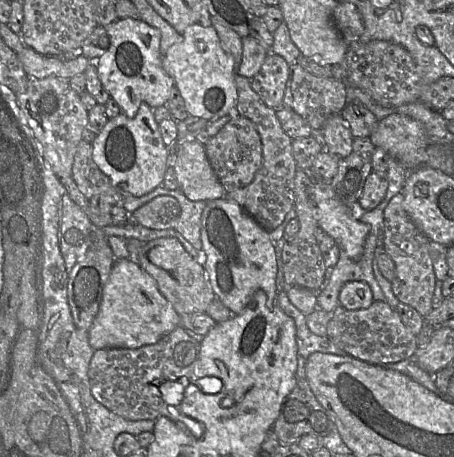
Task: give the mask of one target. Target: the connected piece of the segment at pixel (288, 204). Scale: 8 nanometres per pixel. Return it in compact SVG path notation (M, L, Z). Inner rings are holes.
M235 74L237 114L248 118L256 127L262 143L262 164L248 185L226 193L225 198L237 202L263 229L268 232L278 227L293 209L293 180L297 169L292 153L292 139L284 132L276 110L268 107L251 87L250 79Z

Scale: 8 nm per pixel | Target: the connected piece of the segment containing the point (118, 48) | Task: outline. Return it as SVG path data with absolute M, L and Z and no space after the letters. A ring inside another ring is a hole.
M134 18L117 19L105 28L109 45L98 58L97 74L103 88L117 102L122 113L133 118L142 102L152 108L165 105L175 84L163 68L159 29Z

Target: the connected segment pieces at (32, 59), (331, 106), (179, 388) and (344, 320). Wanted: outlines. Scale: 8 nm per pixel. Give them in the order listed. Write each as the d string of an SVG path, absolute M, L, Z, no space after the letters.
M27 46L17 55L29 78L57 77L68 81L72 76L85 72L89 64L89 59L83 54L73 58L46 56Z
M297 62L290 64L283 96L283 107L299 114L312 129L321 129L325 121L346 105L346 86L334 77L320 77L305 70Z
M182 326L165 335L155 344L137 349L105 348L95 350L89 365L88 377L94 398L113 413L132 421L156 420L164 416L179 424L190 435L200 438L204 434L204 425L185 416L179 405L185 387L193 380L193 370L200 355L200 343L190 337Z
M374 301L368 308L360 310L338 306L331 314L326 337L348 356L371 364L393 364L410 359L417 350L416 336L403 325L398 313L385 301Z

